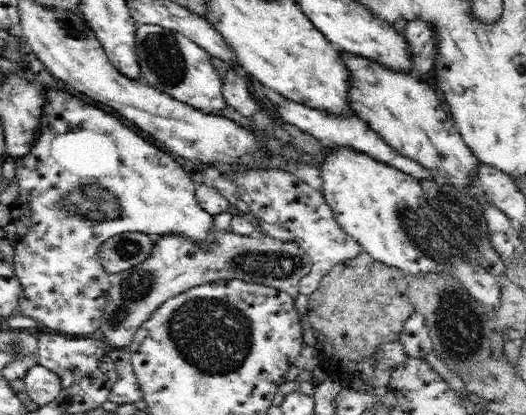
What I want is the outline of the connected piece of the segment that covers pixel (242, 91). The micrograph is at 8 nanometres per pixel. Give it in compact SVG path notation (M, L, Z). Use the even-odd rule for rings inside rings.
M232 66L223 78L222 93L226 104L233 106L242 116L251 117L254 113L254 94L247 81L234 71Z

